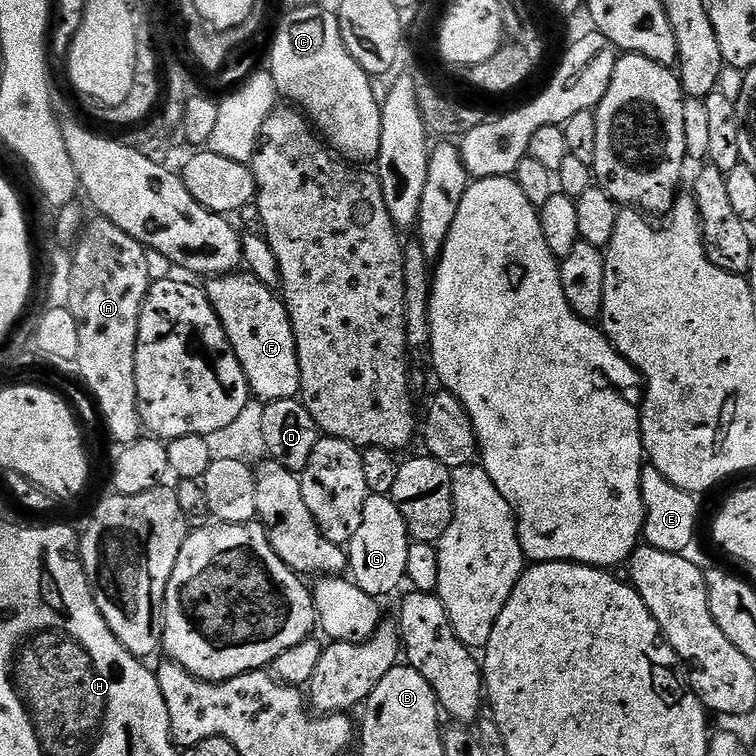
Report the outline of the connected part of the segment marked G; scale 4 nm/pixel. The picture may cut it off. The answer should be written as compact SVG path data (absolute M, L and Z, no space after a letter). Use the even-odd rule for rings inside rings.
M369 495L362 510L362 526L346 546L351 579L366 594L385 598L406 580L406 554L410 537L408 527L391 496Z

